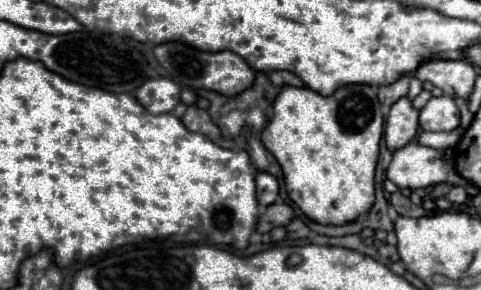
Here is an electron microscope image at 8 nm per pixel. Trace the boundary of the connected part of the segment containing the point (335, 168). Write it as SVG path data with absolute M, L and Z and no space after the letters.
M345 85L329 97L285 87L275 99L273 119L261 139L283 169L289 199L315 223L345 225L373 207L381 135L377 87Z

